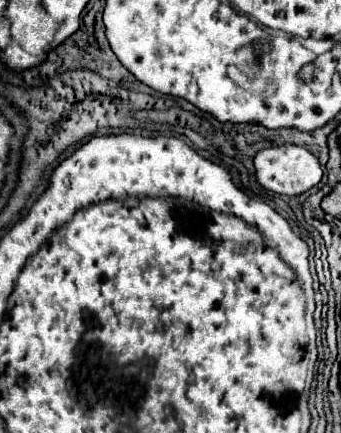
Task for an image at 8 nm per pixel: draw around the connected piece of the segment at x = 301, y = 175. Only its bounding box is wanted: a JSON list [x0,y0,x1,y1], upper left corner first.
[254,145,322,197]

